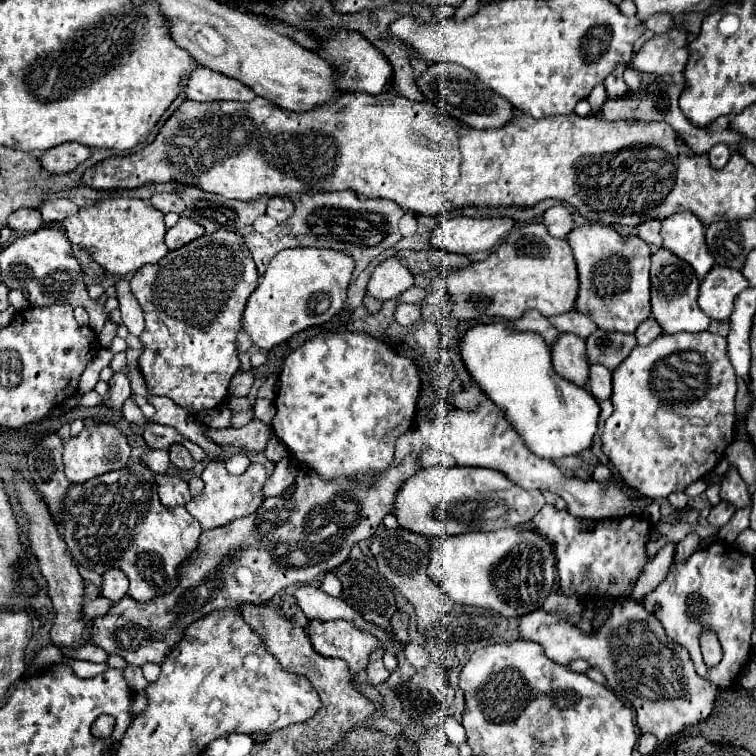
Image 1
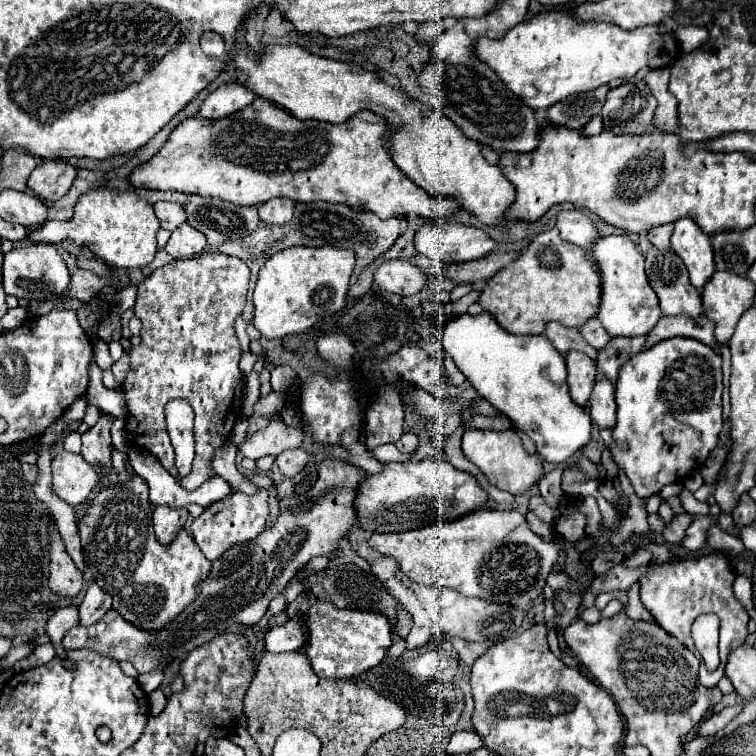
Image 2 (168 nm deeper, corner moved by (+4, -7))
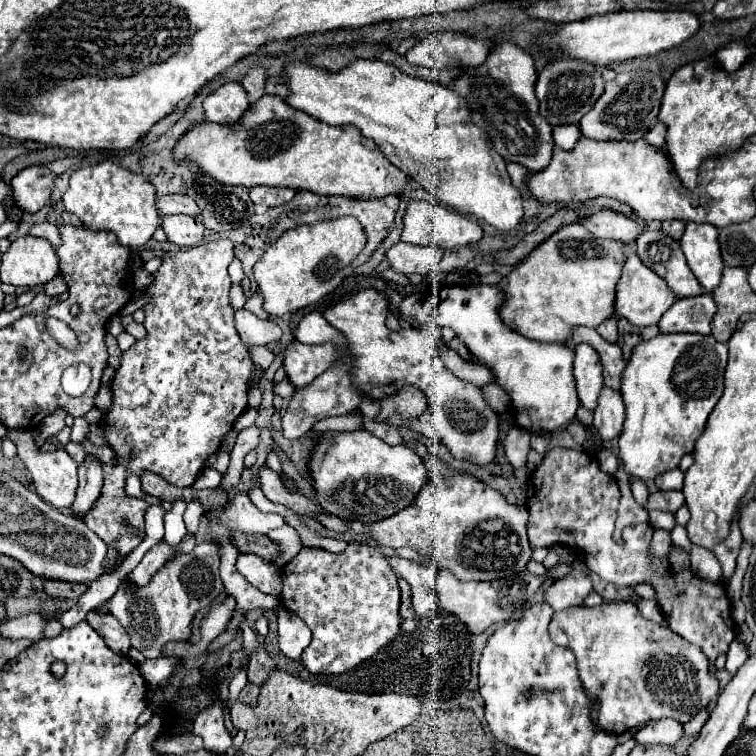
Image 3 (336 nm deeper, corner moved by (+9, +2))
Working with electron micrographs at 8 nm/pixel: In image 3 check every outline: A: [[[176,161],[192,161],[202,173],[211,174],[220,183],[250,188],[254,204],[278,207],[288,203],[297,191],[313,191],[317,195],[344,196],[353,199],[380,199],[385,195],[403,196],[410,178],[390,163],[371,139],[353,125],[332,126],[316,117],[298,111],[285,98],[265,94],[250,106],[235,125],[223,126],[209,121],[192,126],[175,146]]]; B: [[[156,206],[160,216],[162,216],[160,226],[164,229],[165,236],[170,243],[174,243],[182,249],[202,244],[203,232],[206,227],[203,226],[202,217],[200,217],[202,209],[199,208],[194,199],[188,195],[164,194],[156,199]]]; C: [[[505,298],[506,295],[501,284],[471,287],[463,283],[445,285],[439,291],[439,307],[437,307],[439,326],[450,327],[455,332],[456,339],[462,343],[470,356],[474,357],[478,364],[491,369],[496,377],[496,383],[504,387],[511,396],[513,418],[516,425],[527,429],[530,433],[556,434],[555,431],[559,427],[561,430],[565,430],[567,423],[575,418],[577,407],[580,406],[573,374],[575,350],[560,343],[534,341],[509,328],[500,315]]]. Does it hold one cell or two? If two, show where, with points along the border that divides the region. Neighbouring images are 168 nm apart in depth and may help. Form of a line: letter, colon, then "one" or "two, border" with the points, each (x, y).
A: two, border (250, 188), (256, 184), (264, 184), (266, 186), (287, 186), (297, 190)
B: two, border (199, 216), (175, 213), (162, 217)
C: one

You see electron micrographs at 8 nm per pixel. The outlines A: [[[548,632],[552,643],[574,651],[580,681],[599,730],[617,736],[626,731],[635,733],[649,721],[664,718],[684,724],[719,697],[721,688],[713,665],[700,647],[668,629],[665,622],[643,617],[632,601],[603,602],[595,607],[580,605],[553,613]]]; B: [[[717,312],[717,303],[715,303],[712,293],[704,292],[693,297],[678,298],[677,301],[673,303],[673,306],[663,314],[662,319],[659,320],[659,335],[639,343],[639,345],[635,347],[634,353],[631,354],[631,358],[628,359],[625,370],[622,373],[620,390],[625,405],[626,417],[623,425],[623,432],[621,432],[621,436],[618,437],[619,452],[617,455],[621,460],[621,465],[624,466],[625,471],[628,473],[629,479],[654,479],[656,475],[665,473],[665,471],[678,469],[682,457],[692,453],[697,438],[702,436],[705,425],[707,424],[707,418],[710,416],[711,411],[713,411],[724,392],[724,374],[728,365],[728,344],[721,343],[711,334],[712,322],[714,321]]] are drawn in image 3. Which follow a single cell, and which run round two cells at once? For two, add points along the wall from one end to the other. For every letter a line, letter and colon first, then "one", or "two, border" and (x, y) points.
A: one
B: two, border (660, 333), (693, 332), (710, 334)

